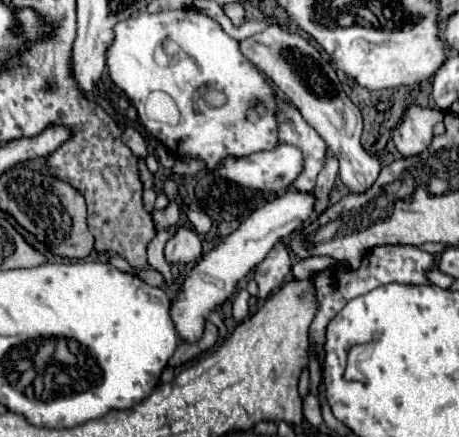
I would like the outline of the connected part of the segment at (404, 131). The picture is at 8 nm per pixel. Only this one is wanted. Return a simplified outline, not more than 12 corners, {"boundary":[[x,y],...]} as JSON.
{"boundary":[[413,105],[393,133],[403,157],[421,155],[433,125],[443,121],[437,109]]}

